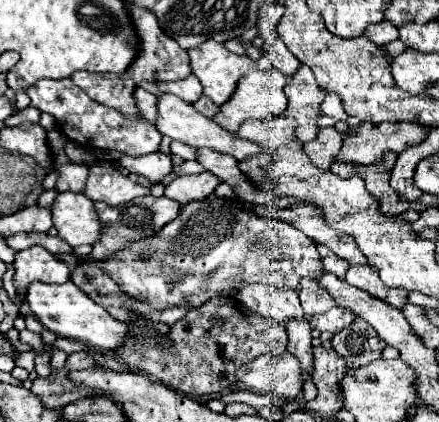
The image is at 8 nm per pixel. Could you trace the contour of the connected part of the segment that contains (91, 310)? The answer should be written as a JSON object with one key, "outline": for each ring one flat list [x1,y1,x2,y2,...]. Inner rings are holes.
{"outline":[[71,280,65,284,43,284,43,282,33,282,29,286,29,294,27,294,27,302,31,306,31,312,35,314,35,318,51,332,55,332,57,336,63,338,71,338,71,340,79,340,87,346,93,346,95,350,101,352,109,352,109,350,117,350,121,346,125,346,125,342,129,340,129,326,125,322,119,322,115,318,111,318,111,314,95,304,81,288,77,288]]}

